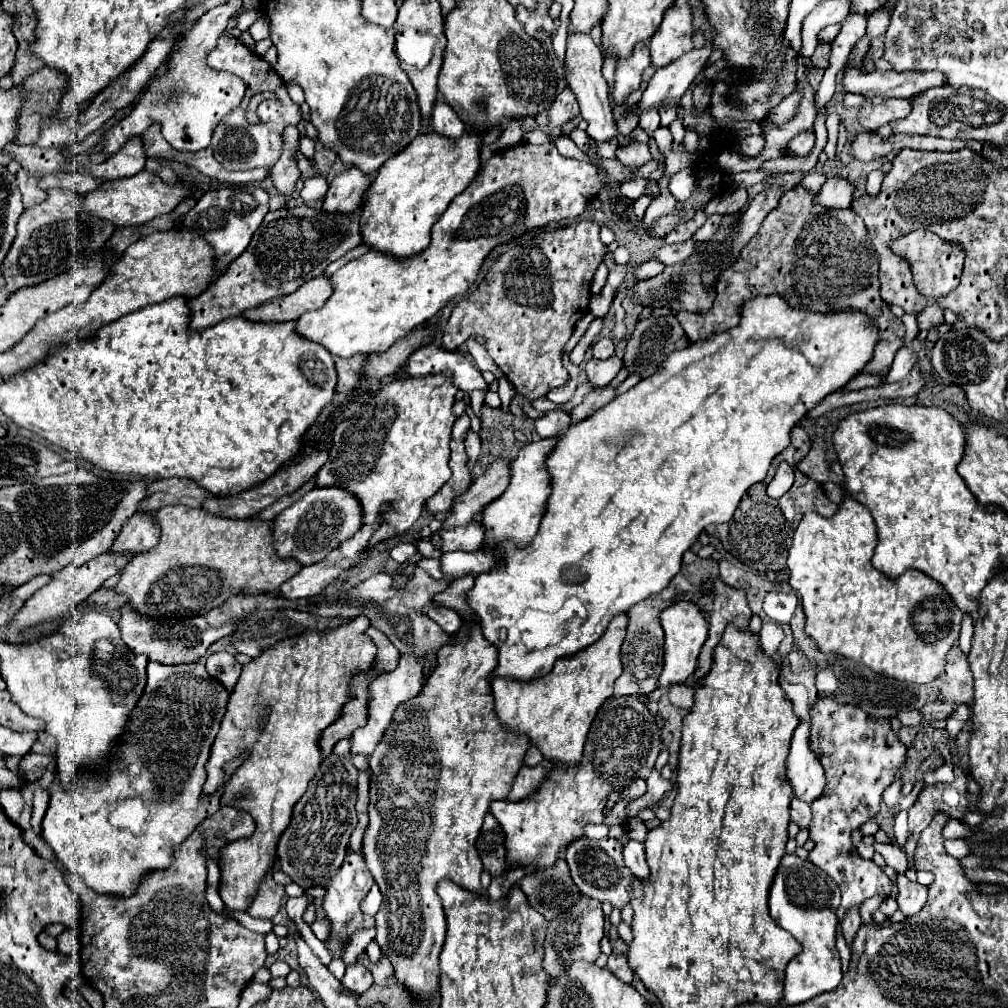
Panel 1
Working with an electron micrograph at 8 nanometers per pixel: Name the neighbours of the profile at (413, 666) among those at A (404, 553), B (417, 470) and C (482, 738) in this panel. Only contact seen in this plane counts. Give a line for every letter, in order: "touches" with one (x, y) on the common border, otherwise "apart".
A: apart
B: apart
C: touches (392, 717)

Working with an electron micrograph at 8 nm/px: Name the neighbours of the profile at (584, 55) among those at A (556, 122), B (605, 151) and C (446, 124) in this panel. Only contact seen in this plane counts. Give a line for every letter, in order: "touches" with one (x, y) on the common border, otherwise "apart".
A: touches (575, 97)
B: touches (605, 140)
C: apart

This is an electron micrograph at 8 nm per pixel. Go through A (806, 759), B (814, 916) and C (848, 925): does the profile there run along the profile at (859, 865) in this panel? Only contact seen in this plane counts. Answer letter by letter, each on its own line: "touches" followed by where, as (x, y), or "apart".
A: touches (819, 761)
B: touches (834, 882)
C: touches (847, 910)

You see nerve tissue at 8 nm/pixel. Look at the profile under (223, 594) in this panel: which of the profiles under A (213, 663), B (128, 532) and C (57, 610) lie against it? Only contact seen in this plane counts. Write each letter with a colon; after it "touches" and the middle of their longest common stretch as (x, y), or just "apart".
A: apart
B: touches (156, 543)
C: touches (125, 565)

